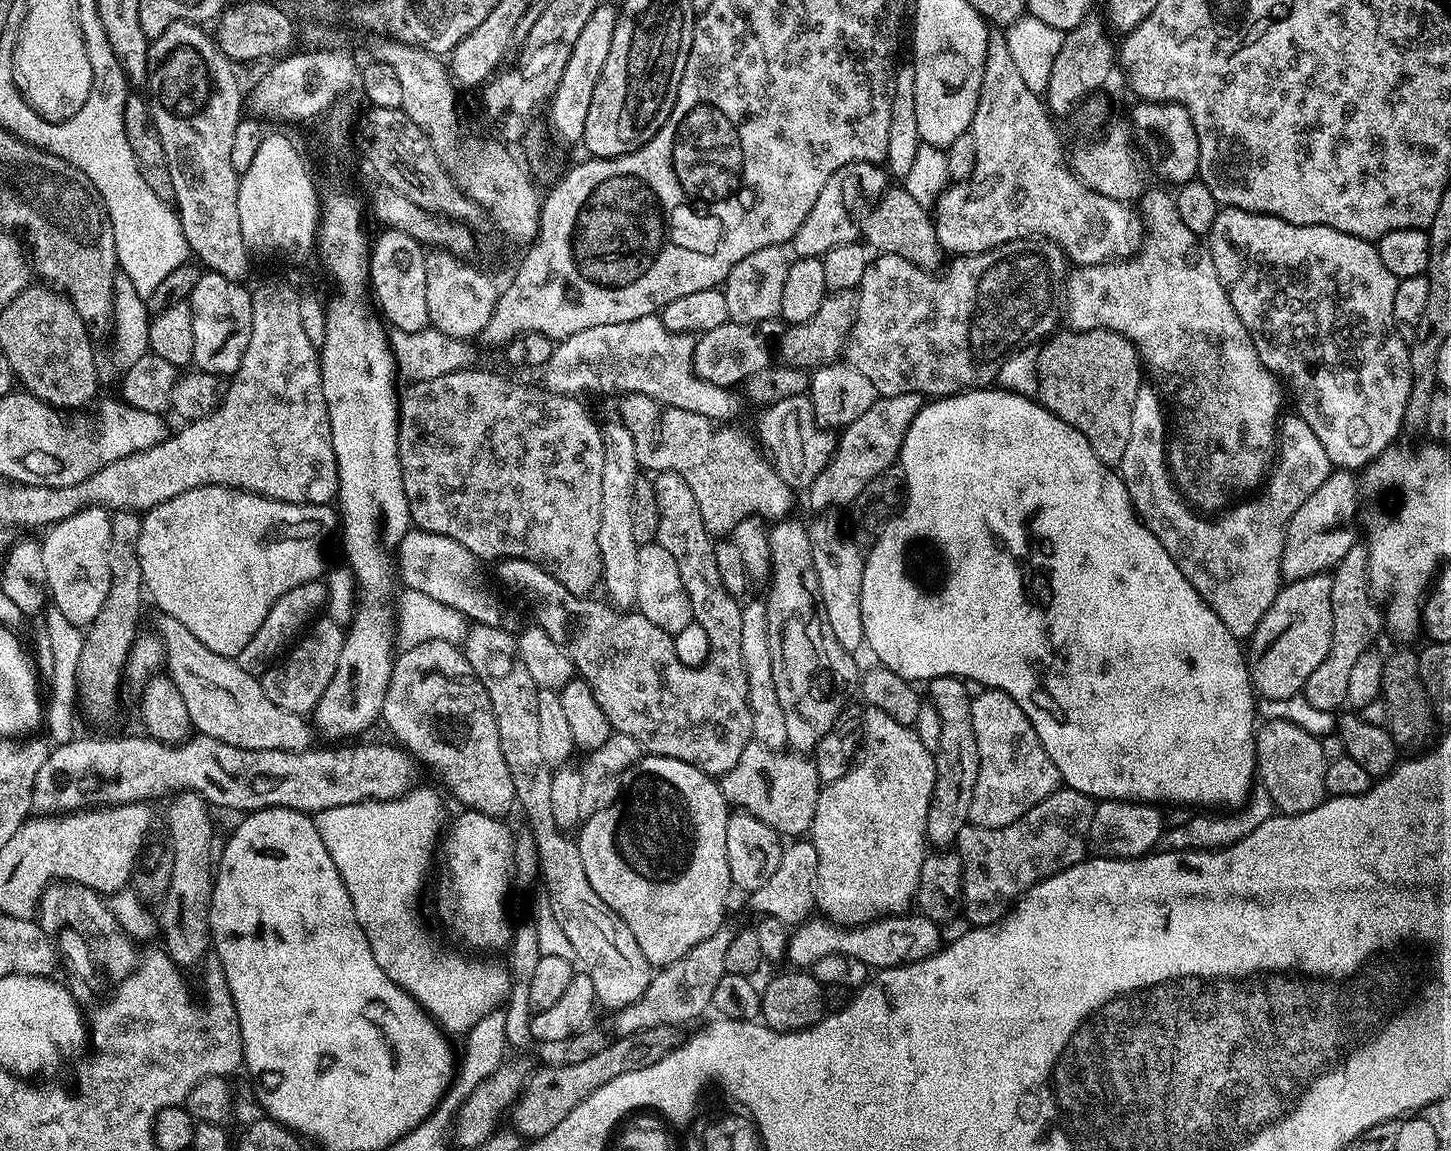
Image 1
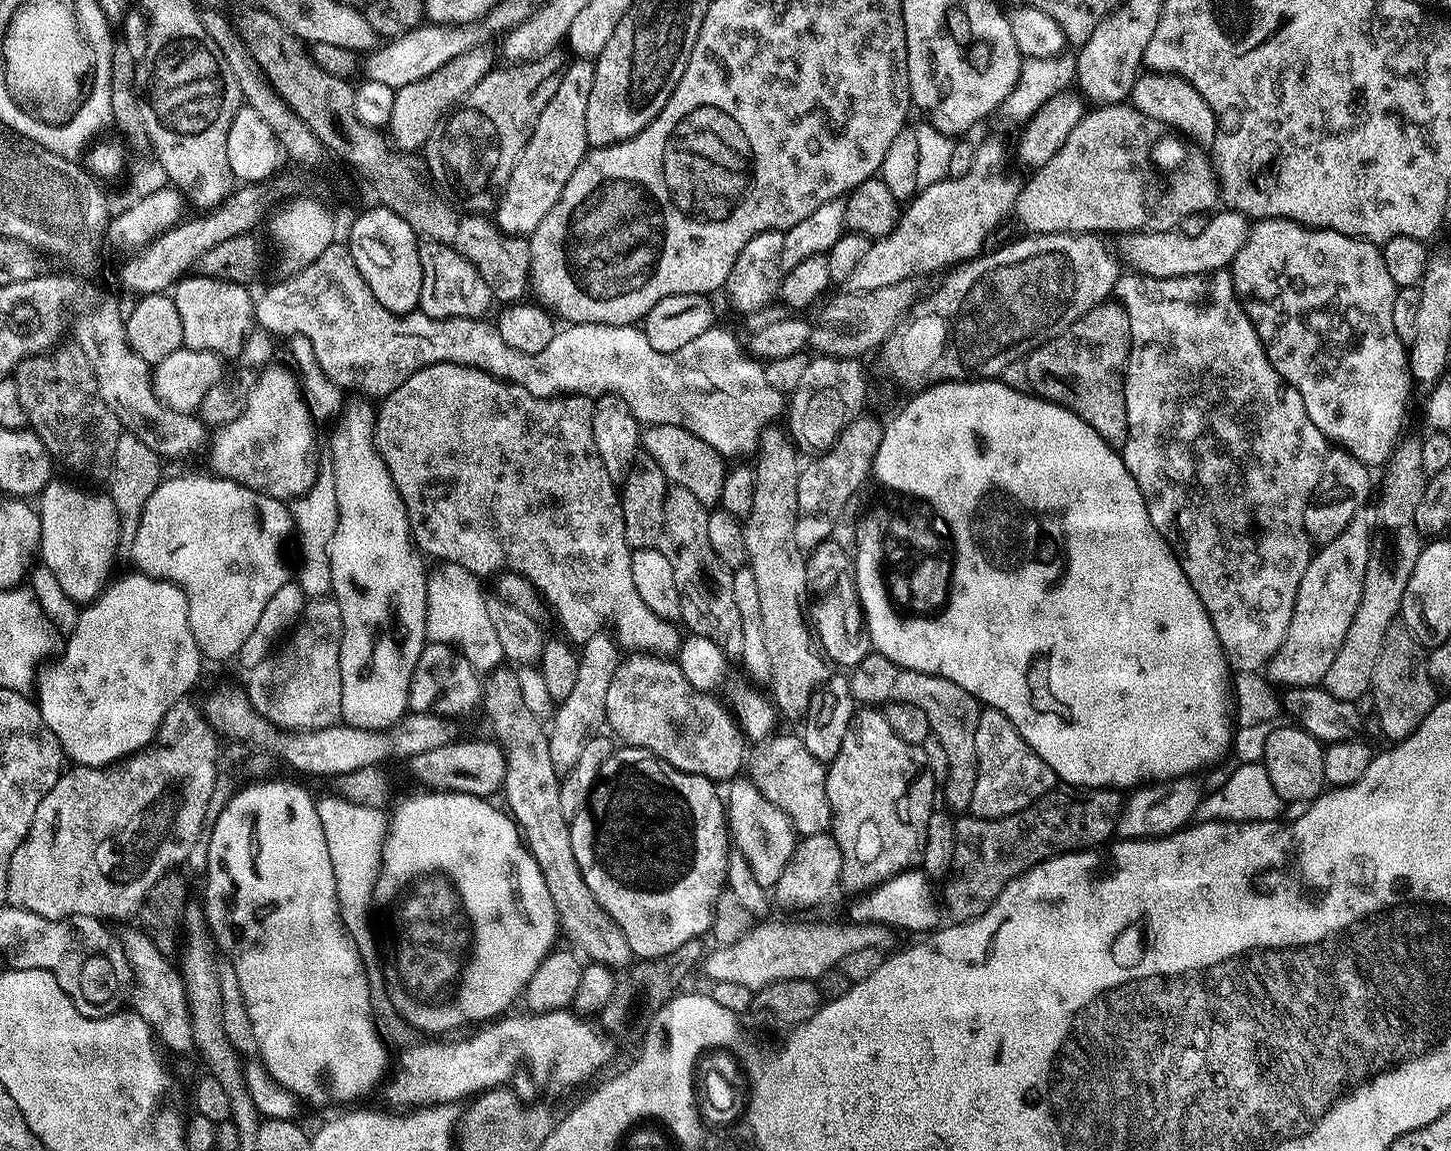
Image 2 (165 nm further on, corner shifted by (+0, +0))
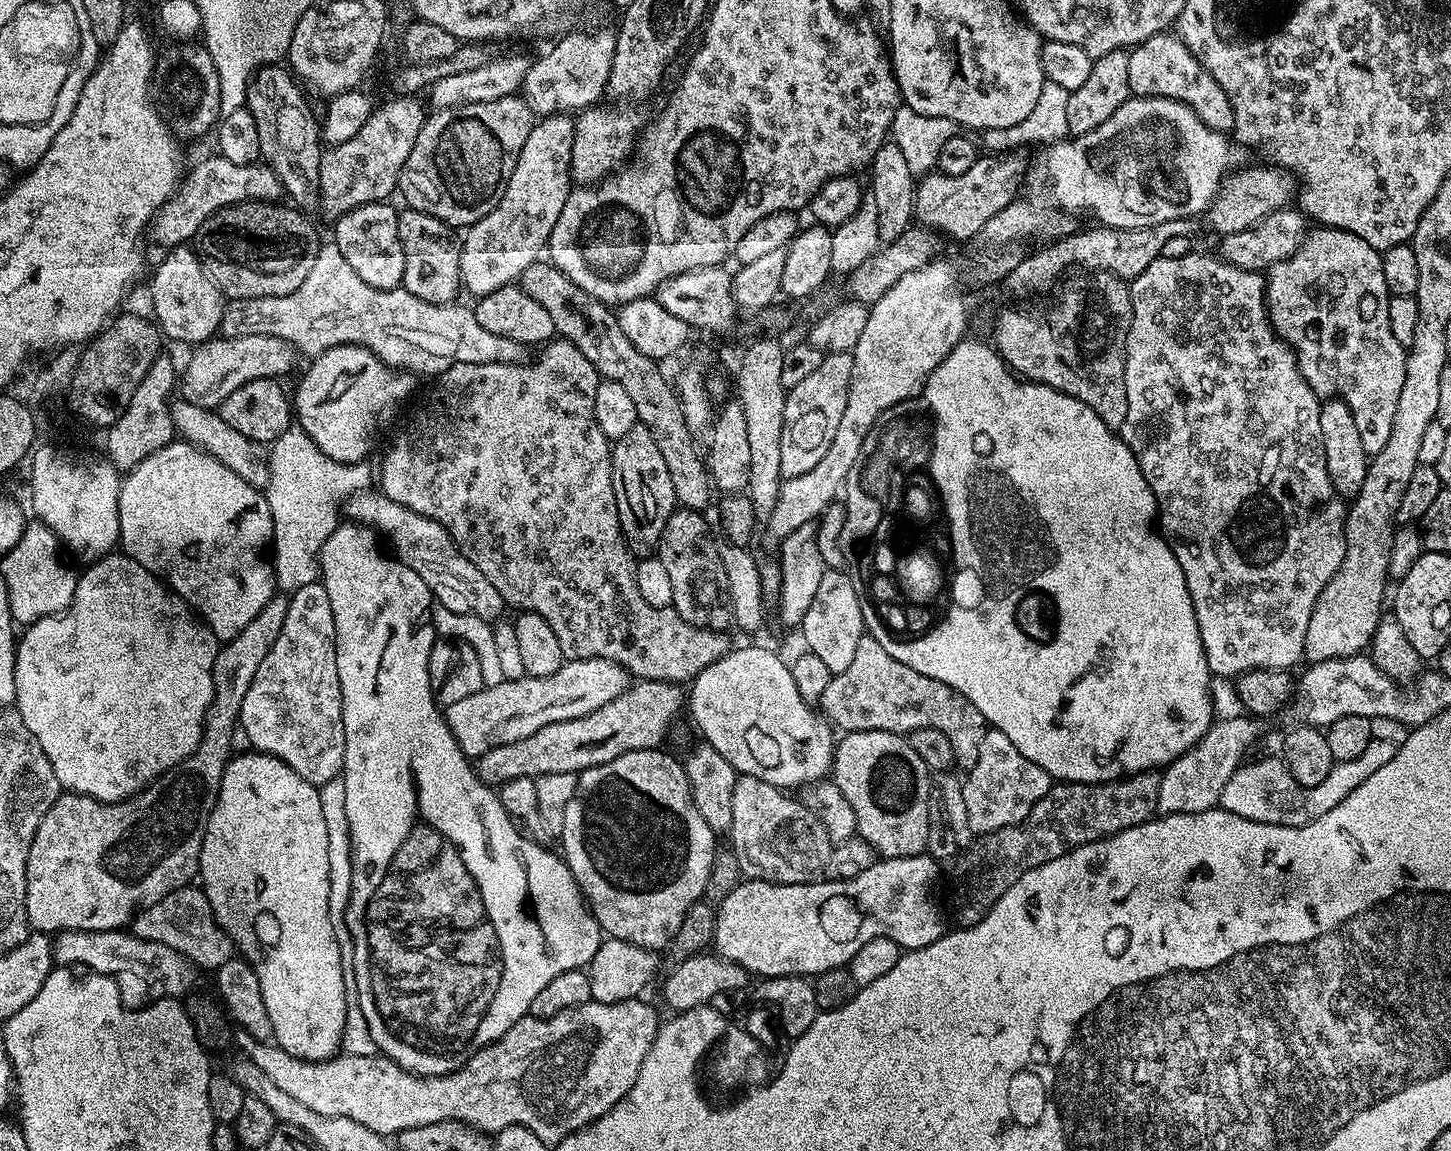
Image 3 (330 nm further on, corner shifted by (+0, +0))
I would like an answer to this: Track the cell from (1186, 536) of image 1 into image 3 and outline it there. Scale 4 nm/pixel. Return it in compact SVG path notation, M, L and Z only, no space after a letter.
M1193 250L1188 256L1180 258L1164 258L1150 262L1142 274L1131 281L1130 291L1132 294L1132 321L1128 331L1128 344L1124 347L1124 381L1126 382L1126 422L1122 429L1122 439L1134 454L1146 482L1156 499L1158 509L1158 528L1161 533L1170 541L1172 553L1178 558L1178 566L1182 566L1182 574L1186 578L1186 586L1190 590L1190 598L1194 606L1194 614L1198 622L1198 630L1202 638L1202 646L1206 654L1208 671L1212 676L1224 676L1235 678L1244 672L1267 668L1269 670L1292 670L1299 660L1302 660L1304 653L1304 638L1306 636L1306 626L1310 624L1310 614L1314 610L1314 602L1318 600L1318 594L1330 582L1330 578L1338 570L1338 566L1344 557L1344 538L1342 535L1342 512L1336 509L1337 501L1334 499L1332 483L1328 478L1326 470L1326 458L1322 450L1322 426L1320 425L1321 399L1317 397L1310 386L1302 378L1302 374L1296 365L1296 356L1292 349L1280 339L1272 330L1272 325L1268 322L1268 306L1264 303L1265 277L1259 272L1242 270L1238 266L1230 266L1226 261L1220 259L1219 255L1199 256L1199 251Z

